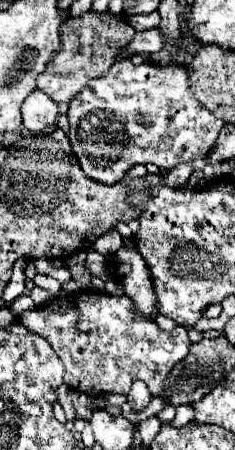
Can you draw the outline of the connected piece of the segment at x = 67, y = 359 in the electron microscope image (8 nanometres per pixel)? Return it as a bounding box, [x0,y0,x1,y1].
[20,291,190,397]

